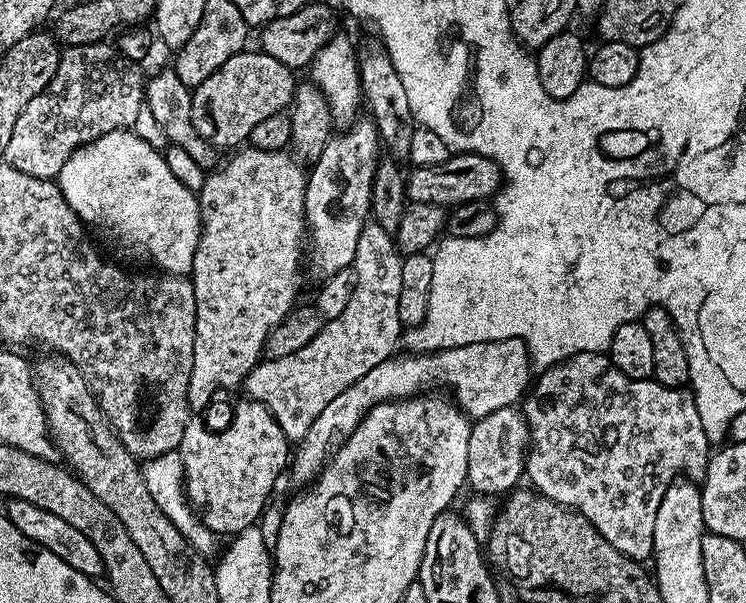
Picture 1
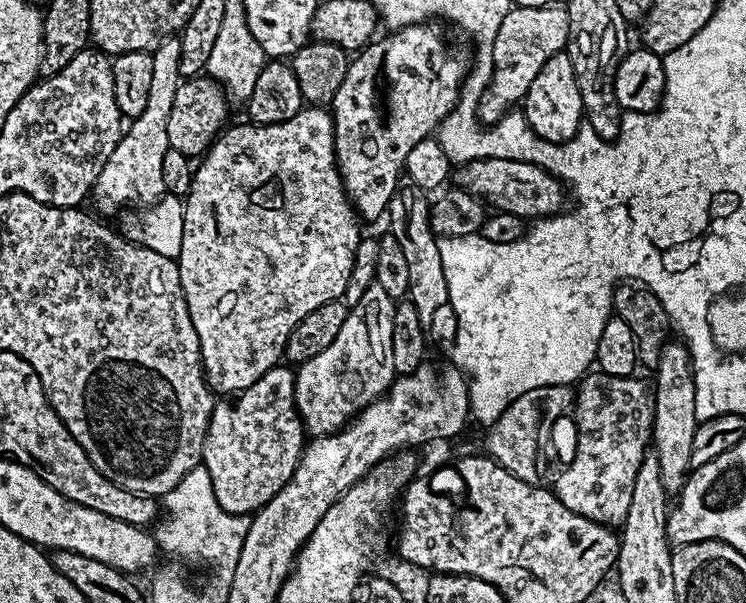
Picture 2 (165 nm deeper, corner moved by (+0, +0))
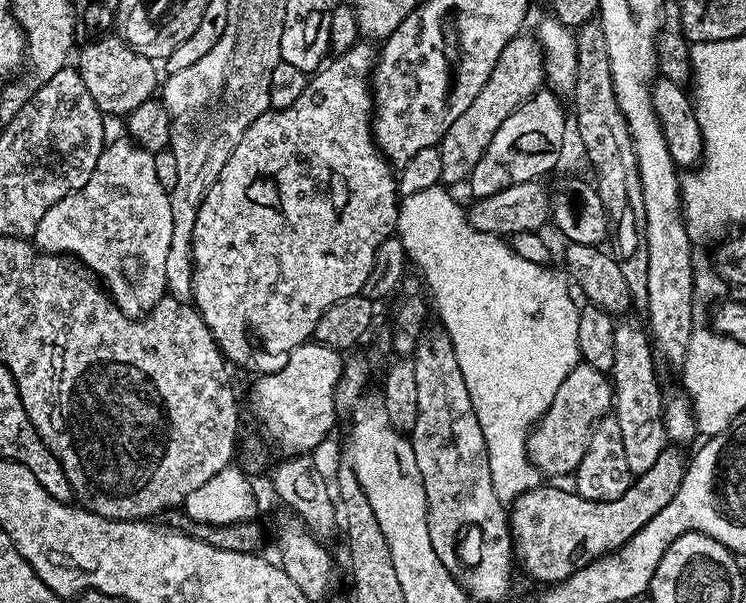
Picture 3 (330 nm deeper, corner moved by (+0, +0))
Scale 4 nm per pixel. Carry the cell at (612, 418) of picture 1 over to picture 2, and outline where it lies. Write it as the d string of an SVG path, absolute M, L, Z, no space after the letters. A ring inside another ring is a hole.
M592 370L579 381L574 392L576 453L573 454L568 469L554 483L554 491L566 510L574 510L574 514L582 514L582 518L590 518L599 524L623 525L626 514L630 514L630 494L634 494L634 478L638 478L638 466L642 466L650 444L653 393L649 385L647 388L642 381L636 379L635 375L611 376Z

